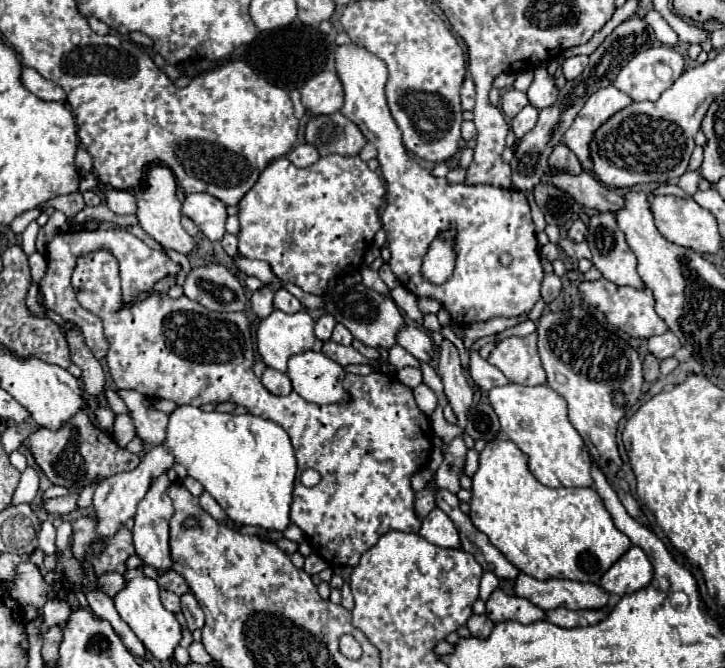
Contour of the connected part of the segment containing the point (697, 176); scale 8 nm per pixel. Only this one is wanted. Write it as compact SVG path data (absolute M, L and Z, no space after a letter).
M687 171L681 179L679 179L679 187L683 189L683 191L687 191L689 195L695 195L697 193L697 185L699 185L699 181L701 181L701 173L699 171Z

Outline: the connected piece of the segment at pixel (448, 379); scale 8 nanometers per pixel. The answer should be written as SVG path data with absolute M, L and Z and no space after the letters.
M443 339L443 343L441 343L439 375L443 379L449 405L453 407L453 411L459 419L457 425L465 427L469 405L473 403L473 389L469 385L469 379L463 373L463 367L461 367L461 361L459 361L459 351L449 339Z

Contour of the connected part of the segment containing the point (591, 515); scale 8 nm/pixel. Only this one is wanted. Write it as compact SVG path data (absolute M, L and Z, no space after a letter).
M495 439L487 443L485 449L479 453L479 469L471 477L469 507L469 517L473 525L489 537L489 541L505 555L511 565L535 579L557 577L583 583L599 583L607 567L611 567L611 563L615 563L615 559L619 559L631 547L631 541L615 527L613 517L609 515L593 487L545 487L531 475L527 467L527 455L509 439Z

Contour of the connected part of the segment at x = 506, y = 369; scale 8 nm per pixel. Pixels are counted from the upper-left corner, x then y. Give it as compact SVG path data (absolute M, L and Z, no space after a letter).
M537 333L527 337L505 337L487 357L511 383L543 385L545 371L537 353Z

